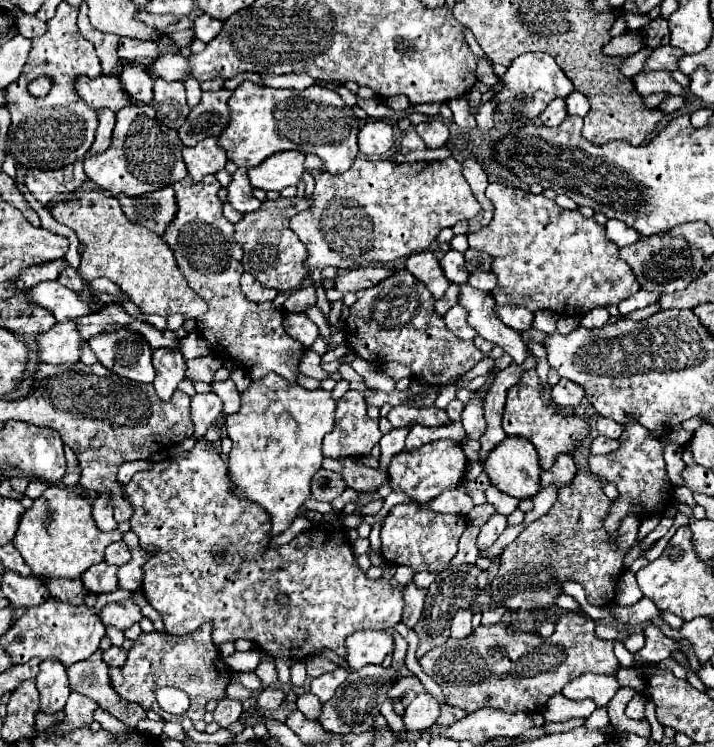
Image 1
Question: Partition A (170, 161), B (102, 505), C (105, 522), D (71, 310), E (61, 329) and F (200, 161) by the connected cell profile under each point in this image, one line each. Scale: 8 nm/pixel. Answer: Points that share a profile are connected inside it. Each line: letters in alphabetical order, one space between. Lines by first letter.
A
B C
D
E
F

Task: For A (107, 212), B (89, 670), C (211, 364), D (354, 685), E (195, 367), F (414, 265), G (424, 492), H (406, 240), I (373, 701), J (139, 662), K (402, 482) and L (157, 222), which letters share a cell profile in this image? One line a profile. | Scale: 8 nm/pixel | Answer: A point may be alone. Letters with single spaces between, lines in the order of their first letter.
A
B
C E
D I
F
G K
H
J
L

